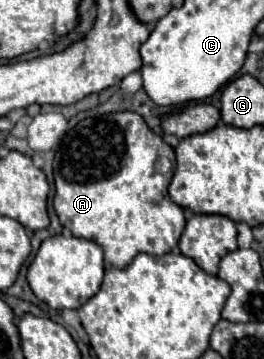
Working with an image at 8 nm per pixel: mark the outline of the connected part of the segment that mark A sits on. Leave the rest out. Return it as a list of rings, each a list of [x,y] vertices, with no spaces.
[[[107,113],[95,119],[79,121],[63,139],[53,161],[57,191],[53,207],[59,221],[75,237],[95,241],[103,247],[105,261],[117,269],[125,269],[137,253],[163,255],[177,247],[185,229],[183,209],[171,203],[167,187],[175,173],[175,153],[159,135],[155,135],[139,113]]]

